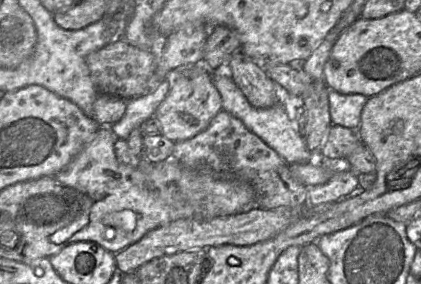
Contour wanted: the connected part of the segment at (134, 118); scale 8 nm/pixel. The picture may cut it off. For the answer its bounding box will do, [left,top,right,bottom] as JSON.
[110,75,172,139]

